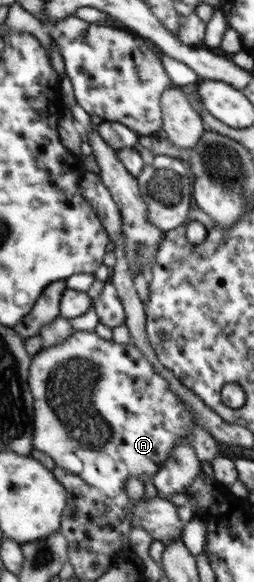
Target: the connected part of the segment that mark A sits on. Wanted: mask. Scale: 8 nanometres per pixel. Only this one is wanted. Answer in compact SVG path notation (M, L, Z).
M75 331L75 334L70 336L68 339L66 339L64 342L60 344L55 344L53 347L50 348L44 348L41 349L41 351L38 354L35 354L31 357L31 363L29 368L29 389L31 390L34 402L34 424L35 429L33 432L32 442L33 442L33 448L36 450L40 450L40 452L45 452L54 460L55 466L59 466L60 468L63 468L64 470L67 470L68 472L71 472L72 474L78 475L82 480L85 480L90 486L99 488L106 496L114 498L115 496L118 496L122 490L125 490L125 480L130 475L136 475L139 476L139 479L146 484L146 482L152 481L153 476L160 470L160 467L169 459L169 456L171 455L171 450L176 446L178 443L183 443L184 441L188 441L189 443L192 443L192 446L194 447L196 456L202 461L208 461L212 462L214 458L220 454L218 451L218 448L216 447L218 445L218 441L205 429L202 428L200 424L197 424L197 420L193 419L193 413L189 409L189 406L186 406L183 403L183 400L177 395L174 394L169 389L169 384L167 383L167 380L164 376L161 375L160 372L156 372L155 368L153 367L153 364L150 364L149 360L146 360L146 357L138 350L138 347L135 346L133 343L131 344L118 344L116 340L111 339L110 341L105 341L104 339L98 337L98 335L95 332L88 332L88 331Z

